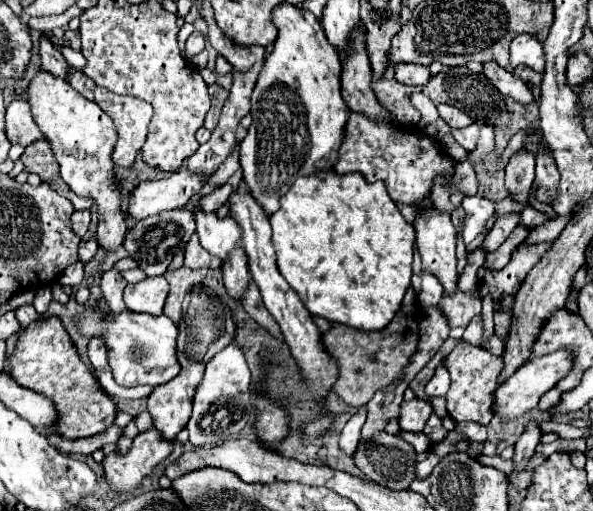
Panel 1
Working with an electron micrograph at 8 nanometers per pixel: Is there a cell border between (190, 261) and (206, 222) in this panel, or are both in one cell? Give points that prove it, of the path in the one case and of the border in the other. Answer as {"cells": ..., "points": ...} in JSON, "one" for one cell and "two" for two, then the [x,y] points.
{"cells":"two","points":[[196,233],[198,235],[201,247],[203,247],[203,249],[205,249],[205,251],[208,251],[211,255],[218,257],[223,265]]}

